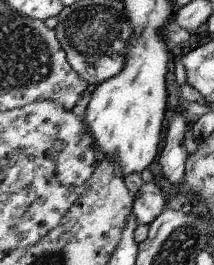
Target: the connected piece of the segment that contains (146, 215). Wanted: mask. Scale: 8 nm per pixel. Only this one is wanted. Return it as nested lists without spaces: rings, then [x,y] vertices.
[[[154,181],[144,182],[133,196],[131,212],[138,225],[149,225],[163,213],[167,203],[167,198]]]

